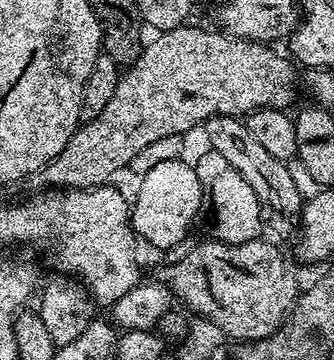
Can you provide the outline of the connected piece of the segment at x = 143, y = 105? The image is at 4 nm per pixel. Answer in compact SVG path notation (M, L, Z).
M181 25L173 30L159 32L152 43L145 42L139 55L133 61L127 64L126 70L121 74L118 81L118 89L114 89L114 93L110 96L110 101L106 101L106 105L102 108L102 113L98 113L98 117L81 122L77 127L74 137L70 137L70 141L66 141L66 149L62 149L62 153L58 153L58 157L54 157L52 163L47 163L38 173L38 179L44 182L52 189L83 189L86 187L103 187L109 182L108 179L115 171L120 171L129 166L135 154L142 153L143 149L161 140L162 137L181 137L187 136L187 131L192 131L203 125L204 122L212 115L235 115L237 117L247 116L249 113L259 111L261 107L273 107L279 111L291 108L291 103L296 99L296 71L293 60L287 54L279 55L273 48L266 43L255 43L253 39L239 39L236 36L229 36L225 32L216 30L210 31L200 27L188 27L189 25Z

